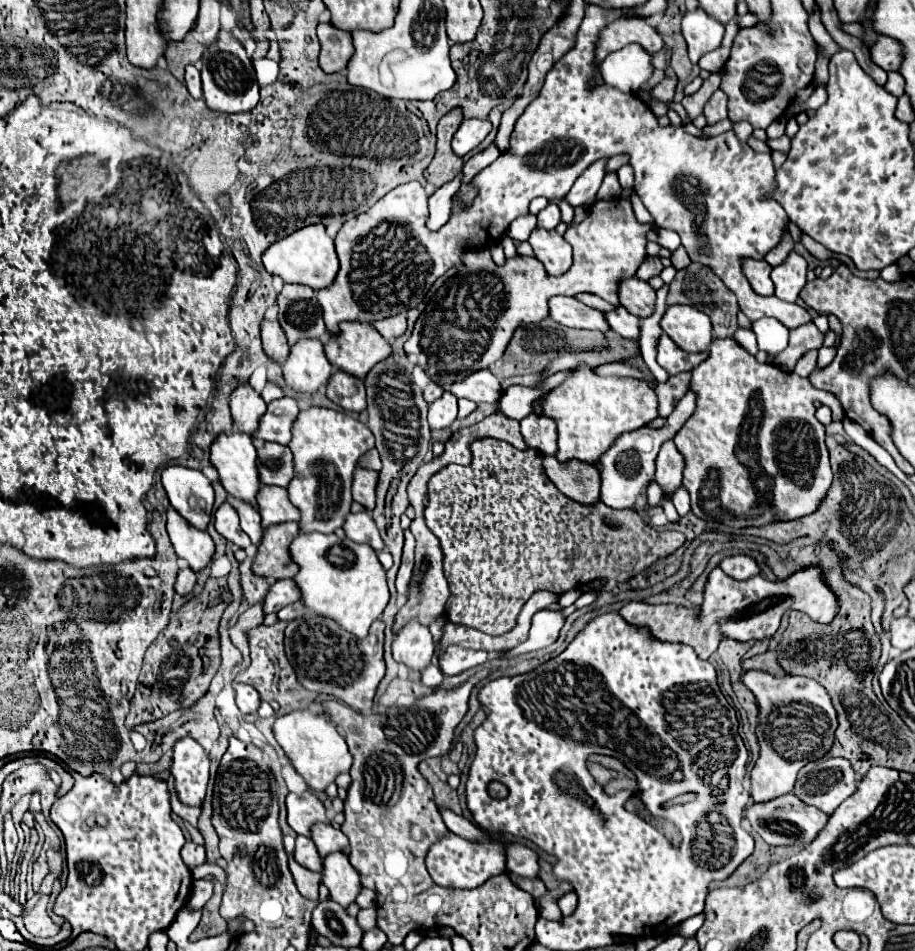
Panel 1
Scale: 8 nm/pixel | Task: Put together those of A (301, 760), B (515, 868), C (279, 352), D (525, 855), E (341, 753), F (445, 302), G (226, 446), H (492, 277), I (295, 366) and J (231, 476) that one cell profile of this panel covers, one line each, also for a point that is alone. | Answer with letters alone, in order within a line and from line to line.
A E
B D
C
F H
G J
I

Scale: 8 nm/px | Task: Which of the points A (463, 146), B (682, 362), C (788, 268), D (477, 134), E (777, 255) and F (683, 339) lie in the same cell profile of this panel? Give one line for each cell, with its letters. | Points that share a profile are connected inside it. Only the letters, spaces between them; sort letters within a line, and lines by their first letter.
A D
B
C
E
F

